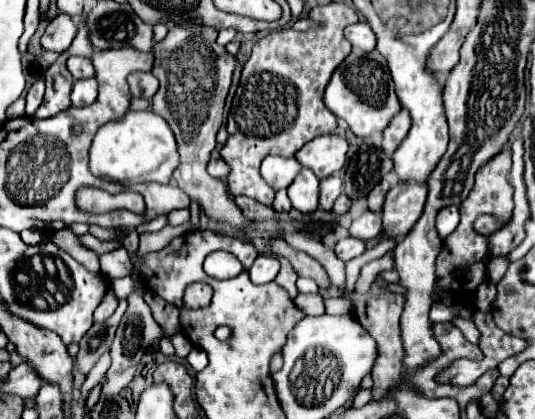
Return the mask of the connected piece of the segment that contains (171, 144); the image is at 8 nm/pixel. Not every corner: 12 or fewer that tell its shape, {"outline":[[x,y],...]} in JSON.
{"outline":[[128,111],[90,145],[90,171],[168,183],[178,151],[154,111]]}

